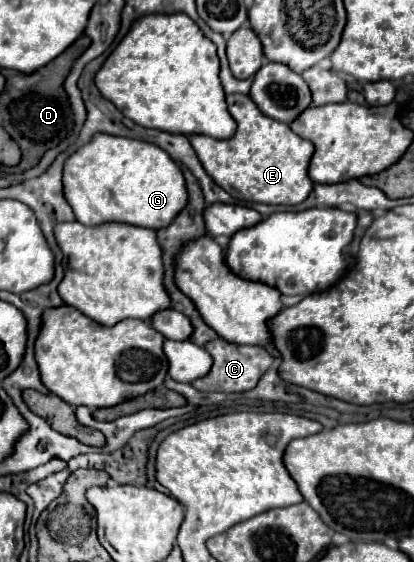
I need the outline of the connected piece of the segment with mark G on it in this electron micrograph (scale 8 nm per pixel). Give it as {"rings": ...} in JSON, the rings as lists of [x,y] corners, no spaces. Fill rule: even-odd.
{"rings":[[[96,134],[90,144],[66,160],[64,196],[76,220],[86,226],[126,222],[160,230],[170,226],[188,204],[182,170],[162,148],[110,134]]]}

